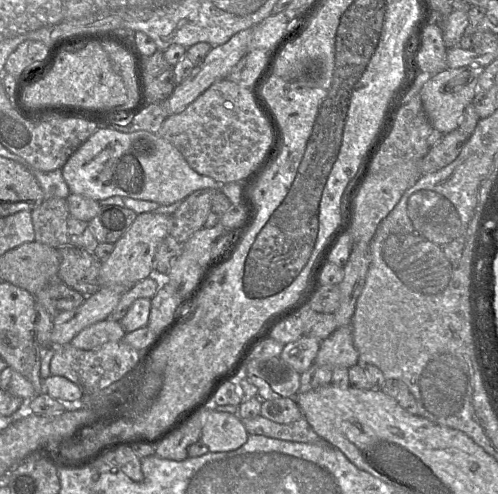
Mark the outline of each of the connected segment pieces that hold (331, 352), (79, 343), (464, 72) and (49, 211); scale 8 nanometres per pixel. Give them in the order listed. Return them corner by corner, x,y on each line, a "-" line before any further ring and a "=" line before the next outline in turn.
351,325
338,327
320,342
315,364
328,368
350,368
359,365
358,352
354,346
=
105,319
80,331
70,343
78,349
92,350
107,342
123,340
125,334
119,321
=
471,67
446,68
431,76
424,83
419,95
422,107
433,129
438,130
444,135
458,128
459,119
464,109
472,102
475,86
482,70
=
64,198
45,199
31,211
35,240
59,249
75,246
94,254
99,242
89,229
89,222
74,218

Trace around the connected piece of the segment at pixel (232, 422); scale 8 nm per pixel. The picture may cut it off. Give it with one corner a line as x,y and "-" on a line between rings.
211,409
202,428
201,440
211,452
238,449
249,436
241,419
229,412

